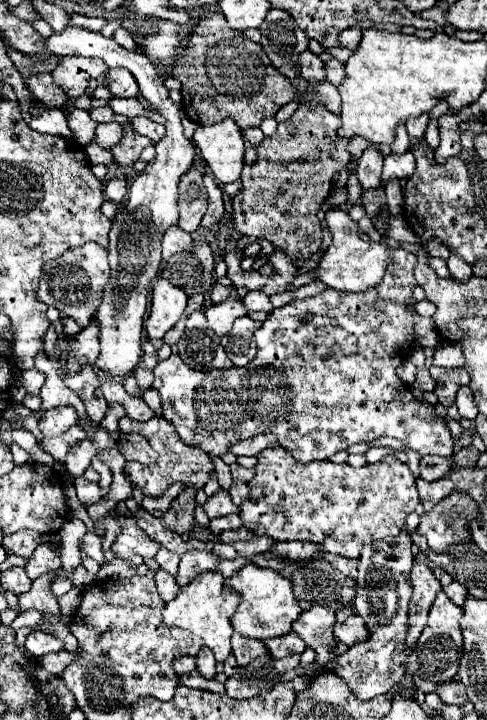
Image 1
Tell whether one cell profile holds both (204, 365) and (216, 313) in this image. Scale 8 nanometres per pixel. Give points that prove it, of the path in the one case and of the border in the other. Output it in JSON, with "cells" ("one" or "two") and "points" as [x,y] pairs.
{"cells":"two","points":[[204,312],[209,328],[211,328],[211,330],[213,330],[213,332],[215,332],[215,334],[218,337],[220,337]]}

